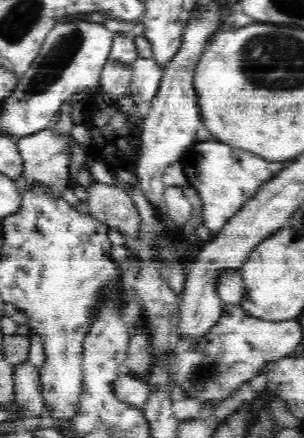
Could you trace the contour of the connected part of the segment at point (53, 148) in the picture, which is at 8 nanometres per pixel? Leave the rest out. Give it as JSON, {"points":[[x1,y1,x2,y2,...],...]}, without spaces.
{"points":[[49,127,26,137,16,140,17,148,24,160,23,172,19,179,21,186,27,188,43,185,51,195,62,197,62,191,70,187,69,176,70,152,72,136,66,133,56,133]]}

